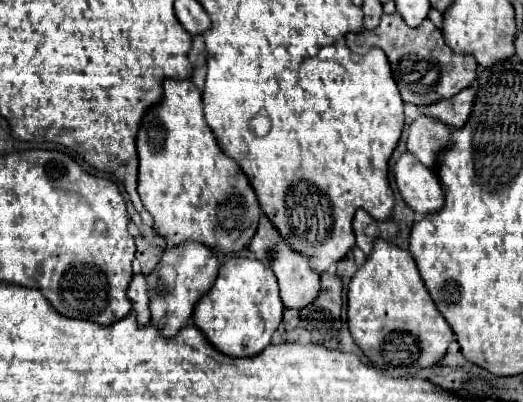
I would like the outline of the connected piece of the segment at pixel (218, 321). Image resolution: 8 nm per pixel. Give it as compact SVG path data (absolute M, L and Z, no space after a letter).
M232 256L224 260L210 292L196 304L192 320L216 350L230 358L250 358L270 344L274 330L282 322L282 314L284 304L278 296L274 272L258 260Z

